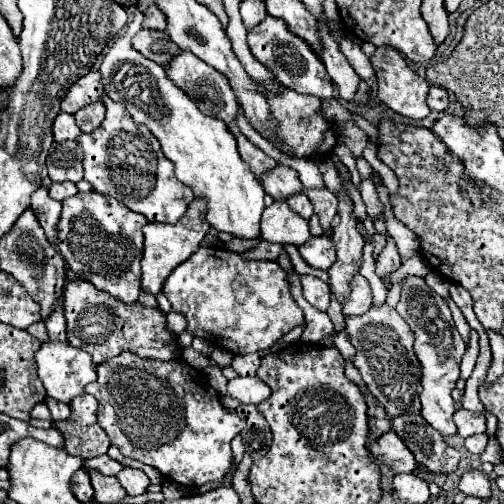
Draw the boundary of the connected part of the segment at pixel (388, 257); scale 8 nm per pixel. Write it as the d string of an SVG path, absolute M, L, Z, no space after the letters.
M388 238L388 244L386 244L386 248L384 248L384 252L380 254L378 264L376 264L376 274L378 274L378 278L384 282L386 288L390 288L388 276L390 276L392 272L396 272L396 270L400 268L400 264L402 264L402 260L400 260L400 254L398 254L398 250L396 250L396 246L394 246L394 240Z

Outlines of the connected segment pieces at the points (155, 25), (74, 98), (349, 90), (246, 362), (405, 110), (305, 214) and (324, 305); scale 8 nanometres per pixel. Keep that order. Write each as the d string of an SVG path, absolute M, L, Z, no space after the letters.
M156 4L146 8L142 28L148 28L148 30L164 30L166 28L166 16L164 16L164 12Z
M90 72L86 76L82 76L78 82L74 82L70 86L70 90L66 92L64 100L62 100L62 112L68 112L68 114L74 114L78 112L80 108L84 108L86 104L90 102L96 102L100 100L102 96L102 76L100 72Z
M320 24L320 34L324 36L324 66L330 74L330 80L334 82L338 96L344 102L352 102L360 84L360 76L344 60L344 56L340 56L340 48L336 48L336 40L328 36L328 28L324 28L324 24Z
M242 354L242 356L234 356L232 360L232 368L240 376L254 376L258 366L260 366L260 354Z
M378 48L370 60L372 60L372 66L378 76L378 98L388 108L392 108L396 114L412 118L412 120L422 120L430 114L430 108L426 104L426 94L428 94L430 84L426 80L422 80L416 72L412 72L406 66L404 58L394 48Z
M298 192L298 194L294 194L294 196L288 196L286 202L288 202L288 206L294 208L294 212L298 212L302 218L310 218L310 216L312 216L312 204L310 204L310 200L308 200L308 196L306 196L304 192Z
M300 276L304 298L320 312L326 312L330 306L330 288L316 276Z

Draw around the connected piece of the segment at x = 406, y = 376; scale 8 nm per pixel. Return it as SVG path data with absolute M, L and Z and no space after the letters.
M388 304L376 306L362 316L346 318L346 334L356 348L354 366L360 370L370 394L386 408L394 418L400 414L420 412L420 364L414 354L414 332Z

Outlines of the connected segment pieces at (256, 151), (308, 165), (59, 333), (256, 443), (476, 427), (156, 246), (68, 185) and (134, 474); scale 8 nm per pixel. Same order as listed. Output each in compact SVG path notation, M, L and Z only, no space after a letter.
M232 120L230 124L226 124L226 128L234 134L234 138L236 138L236 142L238 142L238 152L240 152L242 160L252 168L252 172L254 172L256 176L260 176L260 174L266 172L266 170L272 170L272 168L278 164L276 160L272 160L270 156L266 156L256 144L252 144L252 142L240 132L236 120Z
M278 158L280 164L286 164L290 168L294 168L300 176L300 182L304 184L304 188L314 188L314 186L322 186L322 174L318 170L318 166L312 162L312 160L306 160L306 158L296 158L294 162L286 160L286 158Z
M58 300L54 314L52 314L50 320L46 322L46 328L48 328L50 340L66 342L66 320L64 320L64 314L62 314L62 300Z
M240 404L236 412L246 418L246 428L244 432L240 432L246 452L250 454L252 460L260 460L268 452L270 440L272 440L268 422L252 404Z
M460 408L454 414L454 422L458 428L458 434L462 438L474 436L474 434L484 434L486 432L486 416L478 414L478 412L468 412L464 408Z
M194 198L188 204L186 214L176 222L176 224L160 224L160 222L148 222L142 232L144 232L144 256L142 256L142 288L150 294L158 294L162 290L164 280L168 274L188 260L200 246L202 238L208 232L208 222L204 220L204 202L202 198Z
M52 182L50 184L50 196L54 200L64 200L64 198L76 194L76 192L78 192L78 188L76 188L74 182L60 182L60 184L58 182Z
M124 468L124 472L118 474L118 480L128 496L144 494L150 484L150 478L142 470L136 470L136 468Z

